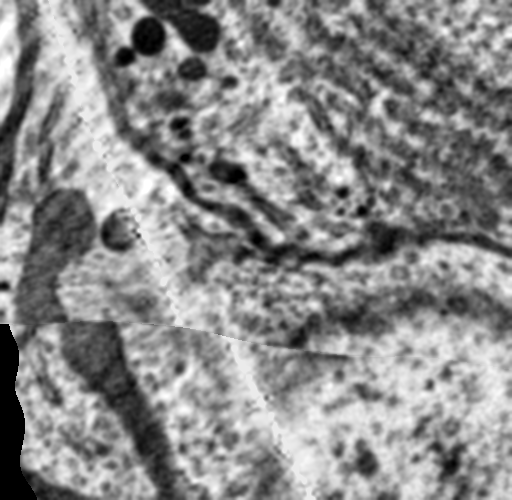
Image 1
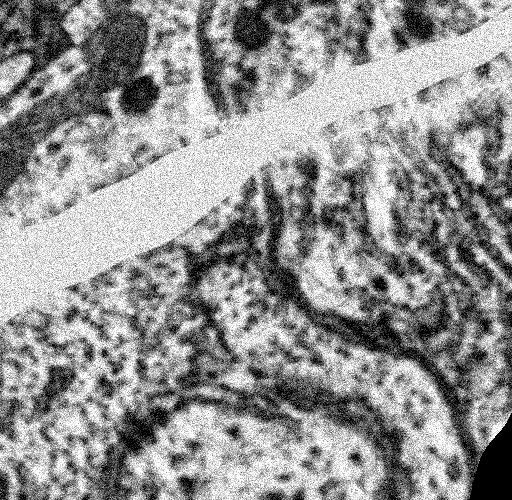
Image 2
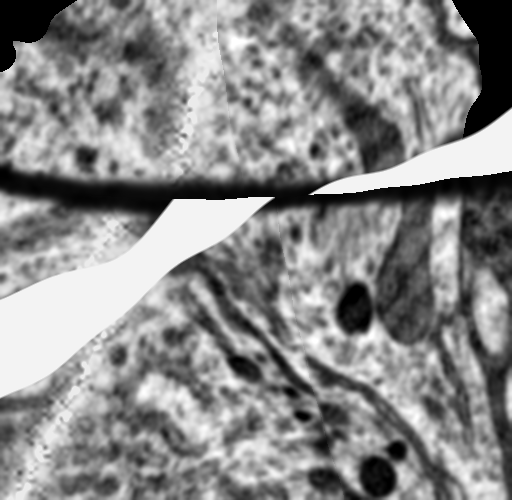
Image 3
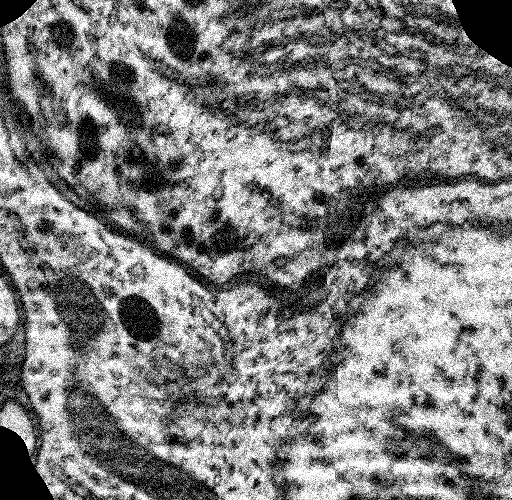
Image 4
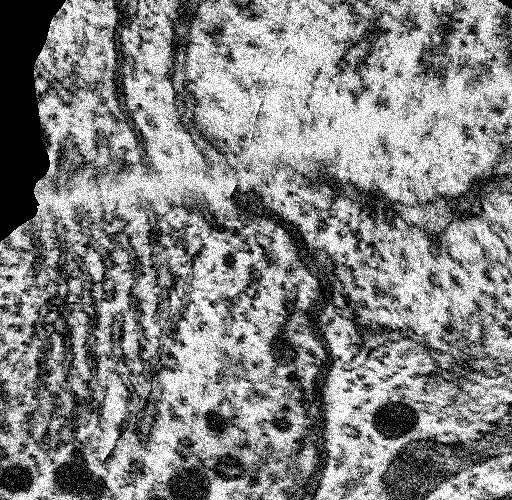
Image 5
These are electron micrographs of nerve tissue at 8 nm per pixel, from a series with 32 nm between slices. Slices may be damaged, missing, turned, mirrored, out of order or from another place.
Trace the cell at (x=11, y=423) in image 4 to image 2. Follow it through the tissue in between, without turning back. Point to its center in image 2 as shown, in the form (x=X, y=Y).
(x=2, y=79)

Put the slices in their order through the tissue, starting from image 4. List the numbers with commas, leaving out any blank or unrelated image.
4, 5, 1, 3, 2

